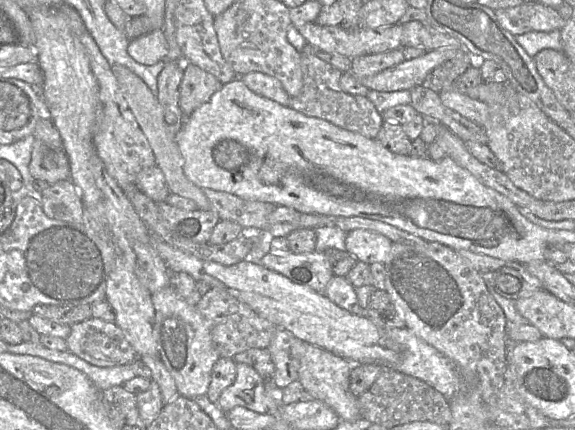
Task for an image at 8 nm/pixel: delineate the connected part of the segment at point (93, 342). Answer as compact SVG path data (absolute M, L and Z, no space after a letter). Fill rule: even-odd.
M98 318L72 325L66 342L68 351L98 367L130 364L139 358L115 322Z

